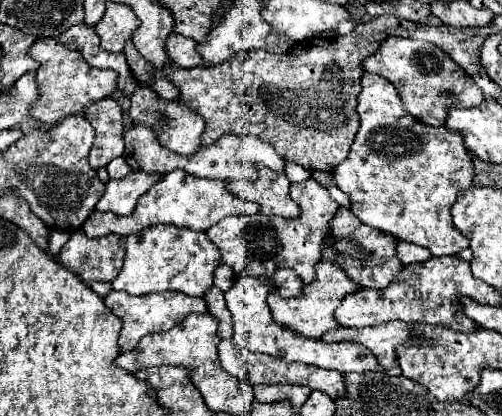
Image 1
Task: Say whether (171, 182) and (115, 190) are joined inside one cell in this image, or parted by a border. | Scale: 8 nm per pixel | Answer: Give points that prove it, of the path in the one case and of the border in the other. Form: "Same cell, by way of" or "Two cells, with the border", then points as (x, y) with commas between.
Two cells, with the border (97, 211), (114, 213), (114, 215), (119, 216), (130, 215), (134, 211), (138, 199), (148, 189), (151, 189), (155, 182), (160, 180), (161, 175)

